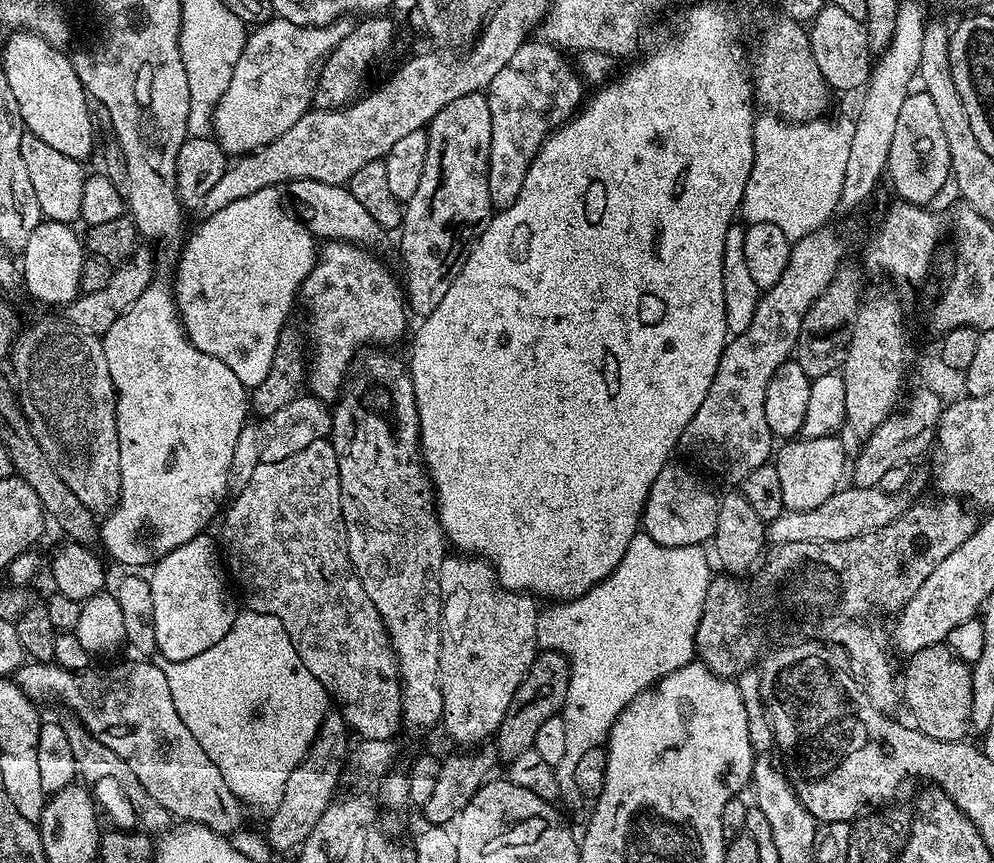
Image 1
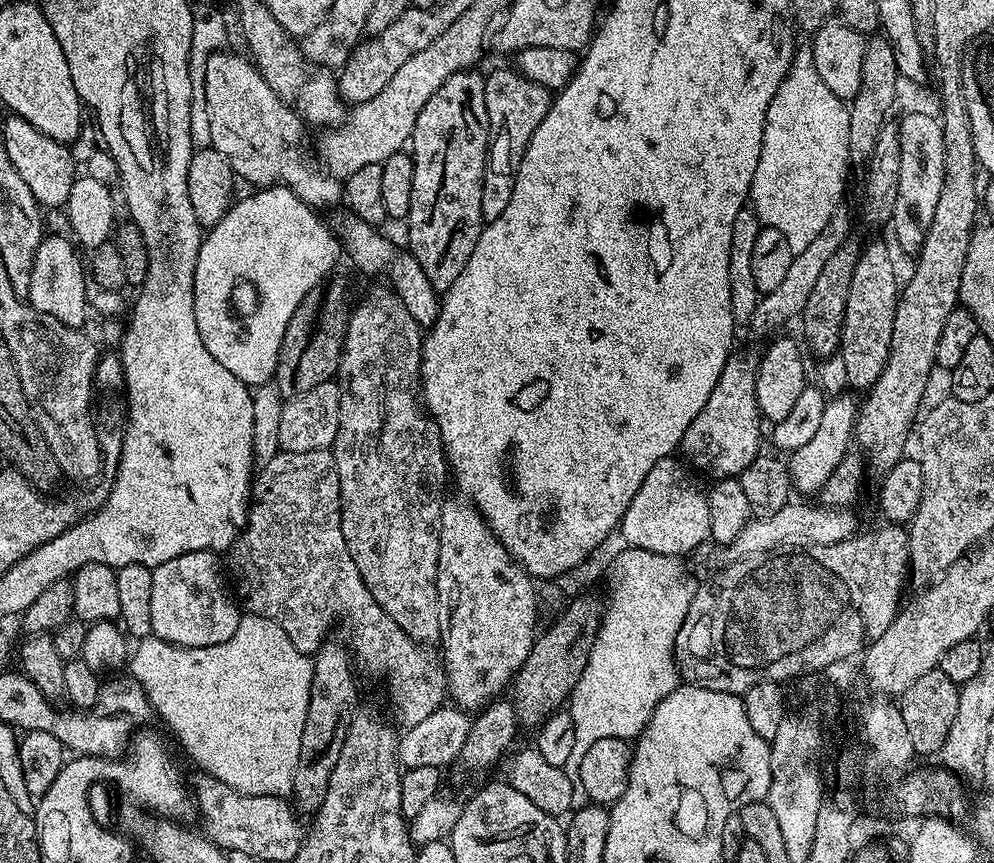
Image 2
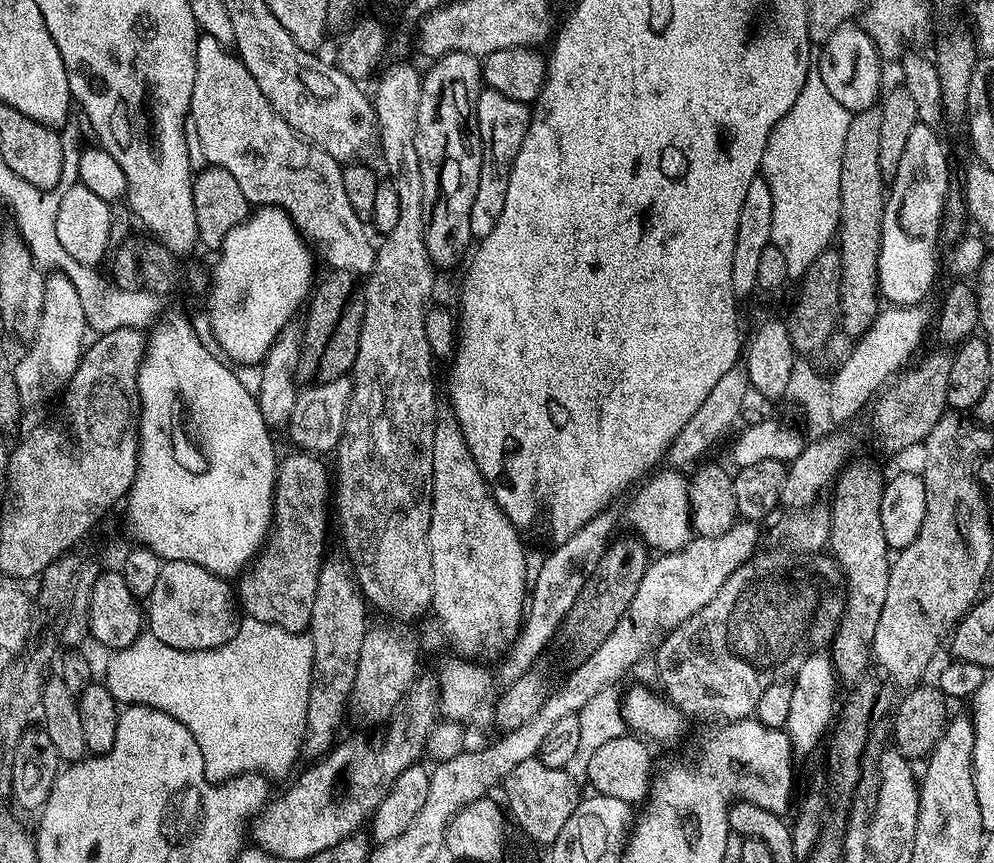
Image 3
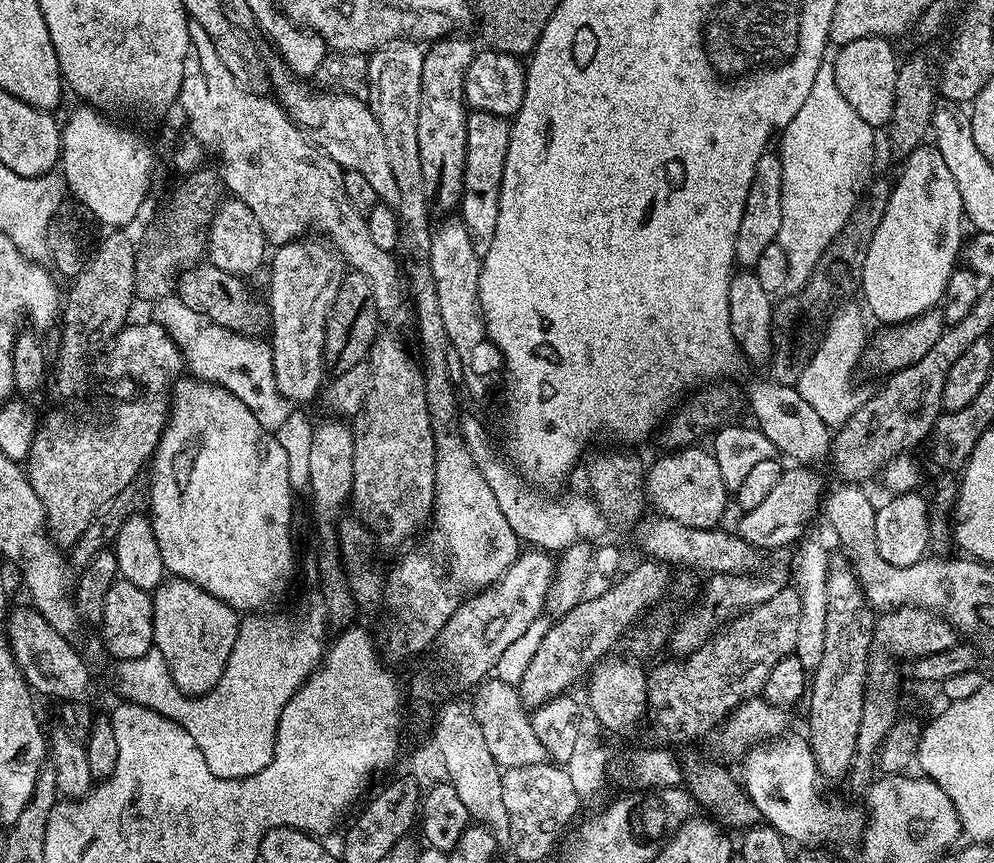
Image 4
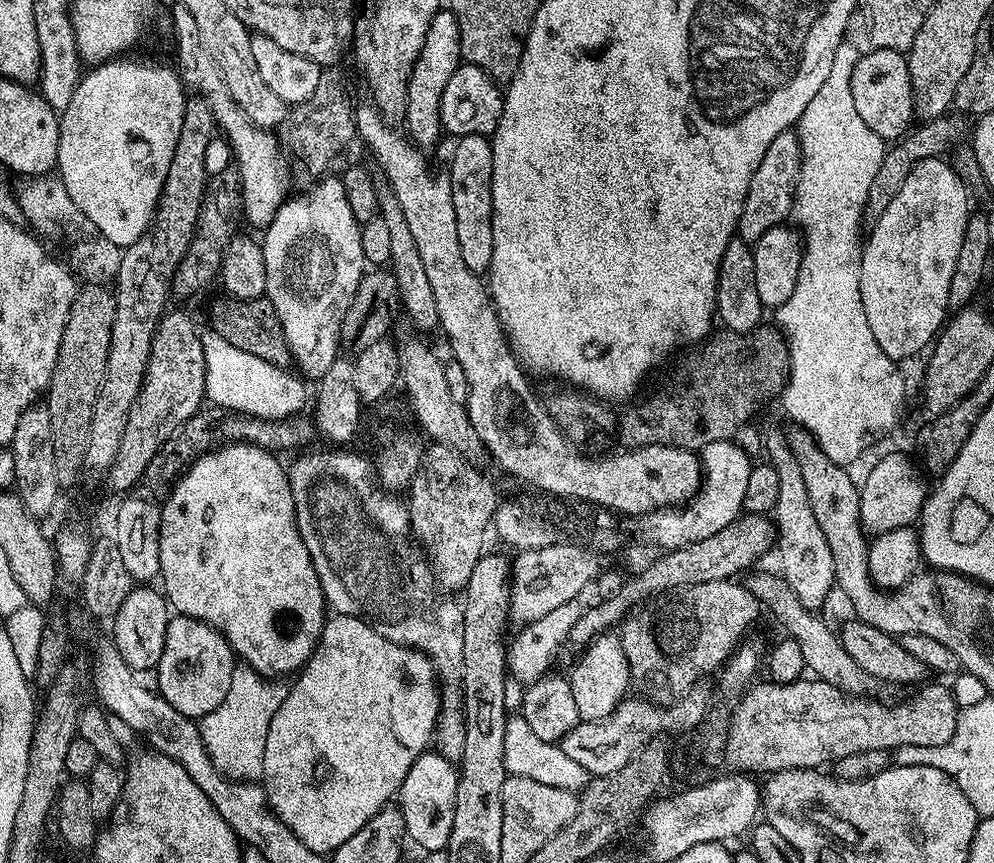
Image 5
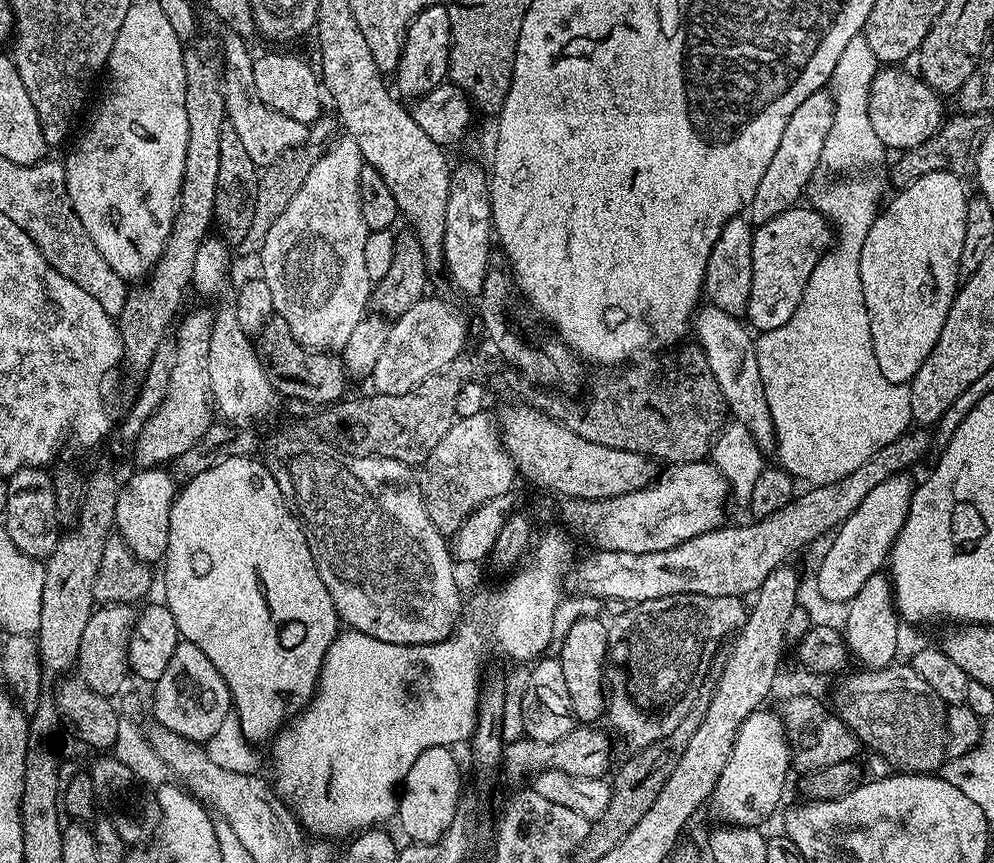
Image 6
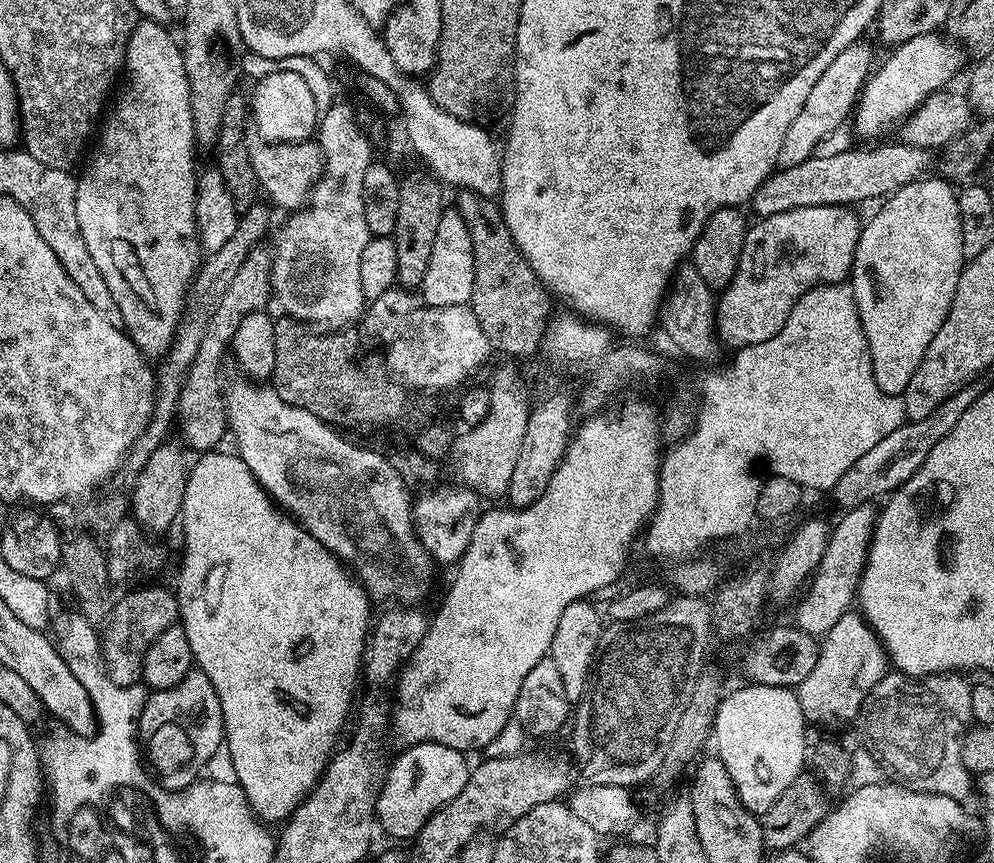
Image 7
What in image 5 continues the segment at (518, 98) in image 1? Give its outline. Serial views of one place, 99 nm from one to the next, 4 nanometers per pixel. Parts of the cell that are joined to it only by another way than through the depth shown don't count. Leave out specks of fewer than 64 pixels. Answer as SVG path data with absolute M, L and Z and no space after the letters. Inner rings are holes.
M487 135L461 136L455 141L452 165L446 178L452 184L454 216L458 218L458 244L466 266L478 274L487 273L494 258L494 222L492 221L492 179L494 154L492 141Z

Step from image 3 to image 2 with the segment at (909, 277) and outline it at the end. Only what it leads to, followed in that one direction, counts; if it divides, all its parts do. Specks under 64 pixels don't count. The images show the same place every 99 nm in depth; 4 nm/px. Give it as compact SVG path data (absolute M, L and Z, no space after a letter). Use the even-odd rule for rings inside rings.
M908 112L898 120L902 142L902 174L898 177L898 202L890 228L896 231L896 240L904 252L919 253L924 245L926 230L934 218L938 206L938 194L942 190L944 173L944 143L939 119L928 112Z

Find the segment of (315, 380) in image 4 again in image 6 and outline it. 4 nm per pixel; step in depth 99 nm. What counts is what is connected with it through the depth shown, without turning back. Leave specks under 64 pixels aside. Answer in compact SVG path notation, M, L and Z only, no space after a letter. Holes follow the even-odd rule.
M347 134L338 136L321 151L310 174L306 174L306 182L302 182L302 190L298 190L298 194L290 198L290 206L278 214L258 253L260 268L264 271L261 272L262 278L266 286L270 286L270 294L274 298L273 313L286 318L290 334L294 334L302 347L333 354L346 346L350 333L369 311L374 287L365 261L369 230L366 222L362 222L362 202L358 202L358 174L362 174L364 165L362 150L358 150L358 142L354 142L354 138Z

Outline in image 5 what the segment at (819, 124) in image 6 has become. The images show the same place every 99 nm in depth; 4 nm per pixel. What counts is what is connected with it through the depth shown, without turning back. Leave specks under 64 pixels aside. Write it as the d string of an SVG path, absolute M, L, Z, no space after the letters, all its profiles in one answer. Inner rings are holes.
M792 130L778 134L778 138L770 142L762 162L758 162L758 170L754 170L754 178L750 178L750 190L746 190L746 206L742 206L739 239L755 245L756 240L762 238L762 234L766 234L766 230L781 227L791 217L799 173L799 135Z

